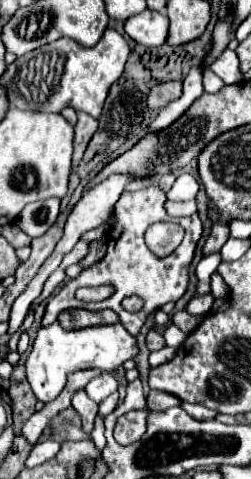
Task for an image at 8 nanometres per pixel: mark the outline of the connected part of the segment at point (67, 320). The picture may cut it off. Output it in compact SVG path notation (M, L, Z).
M70 309L62 311L58 315L62 327L66 329L84 329L92 325L106 325L106 323L118 323L118 315L110 309L106 311L86 311L86 309Z

